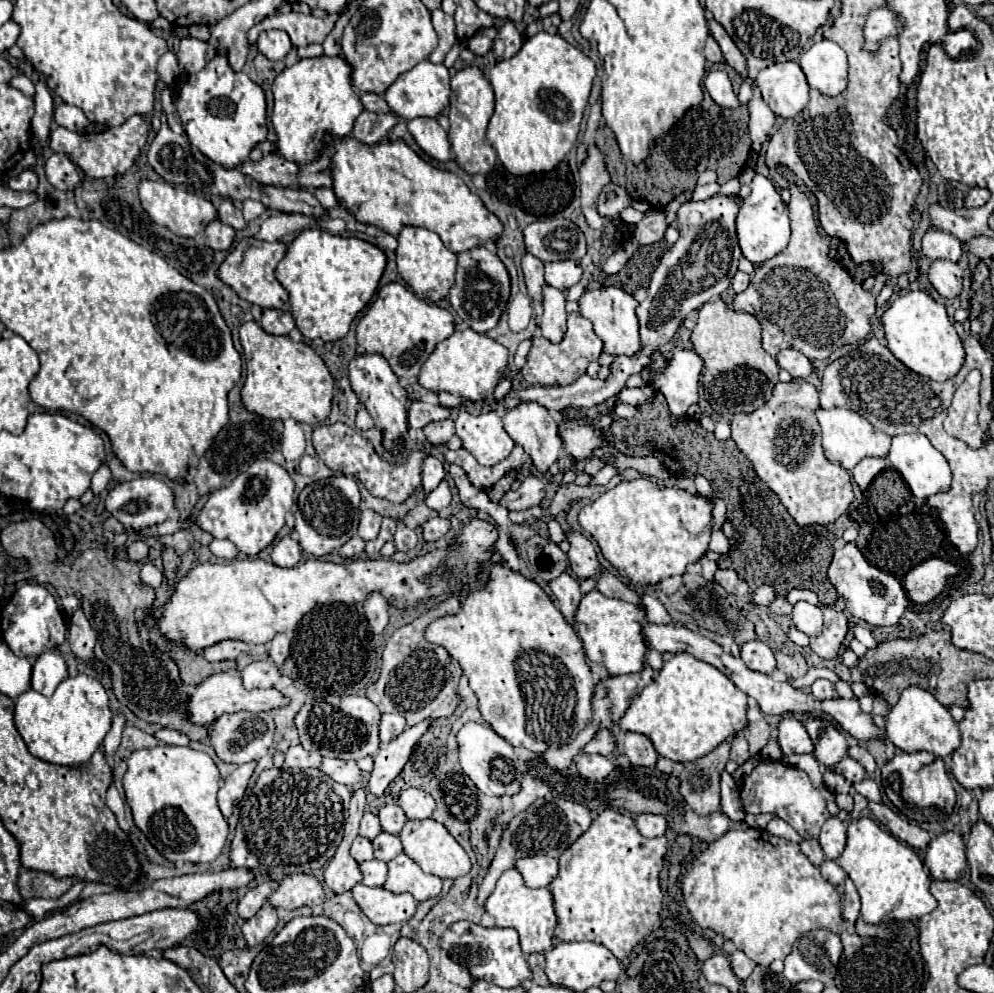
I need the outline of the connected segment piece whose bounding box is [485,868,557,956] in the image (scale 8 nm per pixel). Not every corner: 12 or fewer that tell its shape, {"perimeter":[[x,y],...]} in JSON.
{"perimeter":[[511,868],[485,910],[519,932],[523,954],[555,944],[557,914],[547,888],[527,888]]}

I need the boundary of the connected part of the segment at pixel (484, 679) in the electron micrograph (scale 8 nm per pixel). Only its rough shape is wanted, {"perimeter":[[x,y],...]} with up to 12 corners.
{"perimeter":[[493,564],[425,636],[483,720],[543,754],[592,720],[573,626]]}

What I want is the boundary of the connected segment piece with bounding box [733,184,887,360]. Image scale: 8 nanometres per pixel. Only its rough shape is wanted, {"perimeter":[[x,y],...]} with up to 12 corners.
{"perimeter":[[789,188],[791,240],[733,308],[763,348],[827,360],[871,332],[865,292],[829,258],[809,198]]}

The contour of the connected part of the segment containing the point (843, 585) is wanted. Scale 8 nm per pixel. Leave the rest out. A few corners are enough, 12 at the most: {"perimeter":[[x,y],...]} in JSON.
{"perimeter":[[855,542],[835,550],[829,580],[849,612],[895,626],[907,608],[899,580]]}

